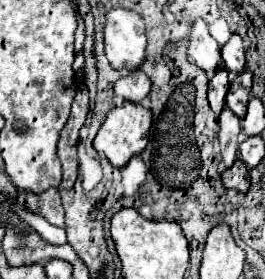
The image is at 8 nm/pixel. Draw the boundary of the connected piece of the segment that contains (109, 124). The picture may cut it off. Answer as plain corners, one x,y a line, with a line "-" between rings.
124,101
122,107
114,107
106,121
100,125
94,137
94,149
102,153
114,167
124,167
130,157
138,155
150,135
152,111

